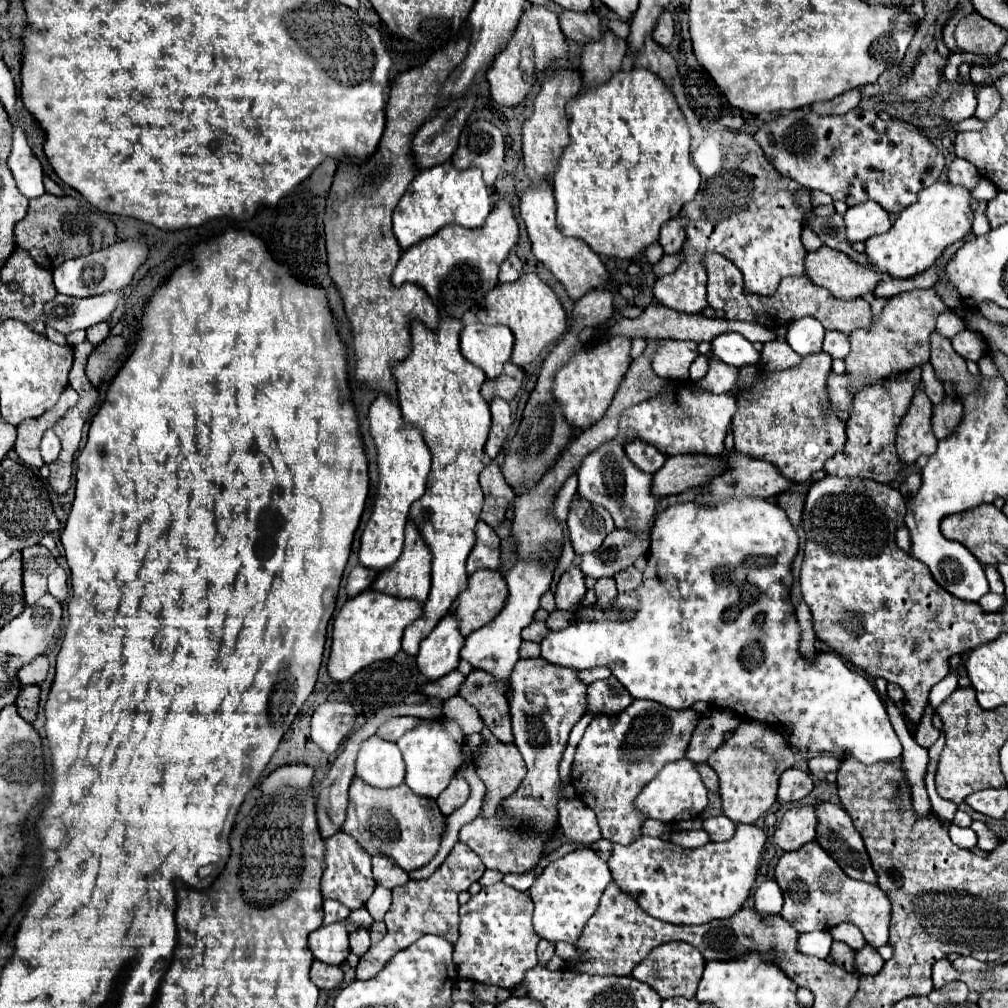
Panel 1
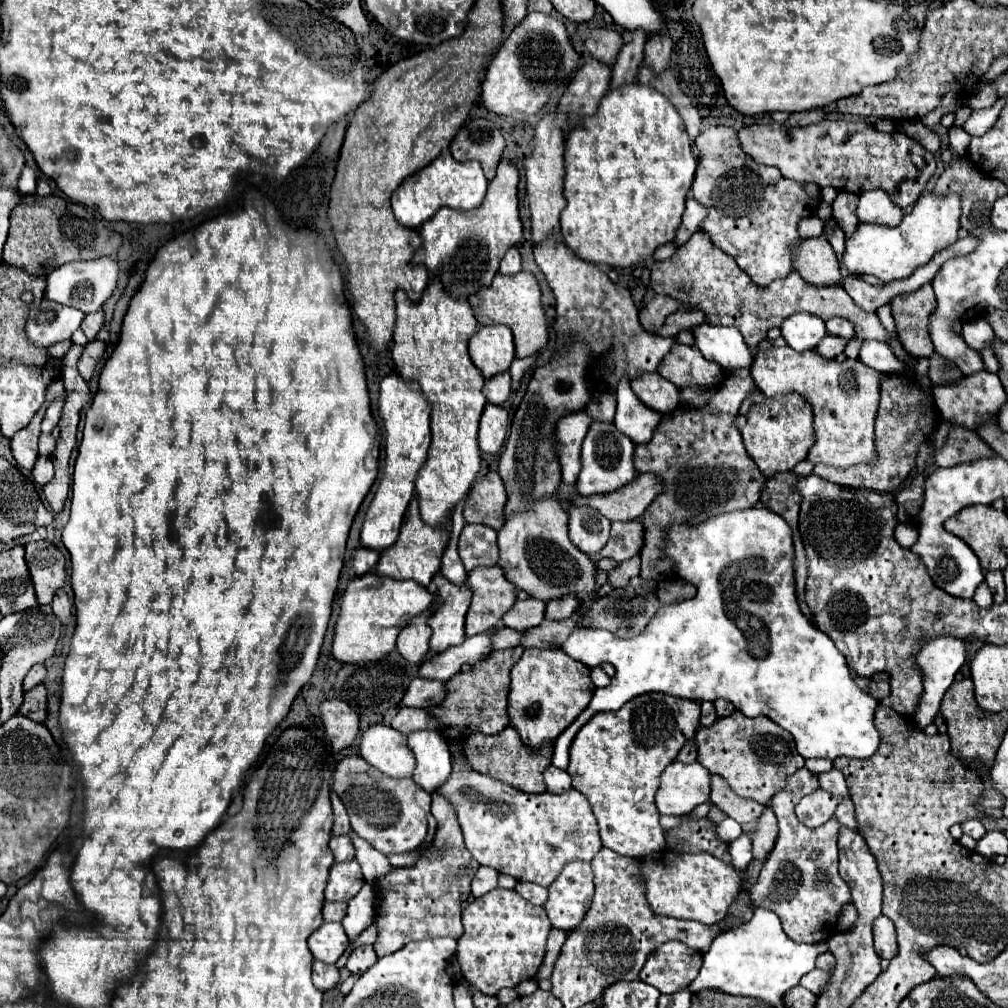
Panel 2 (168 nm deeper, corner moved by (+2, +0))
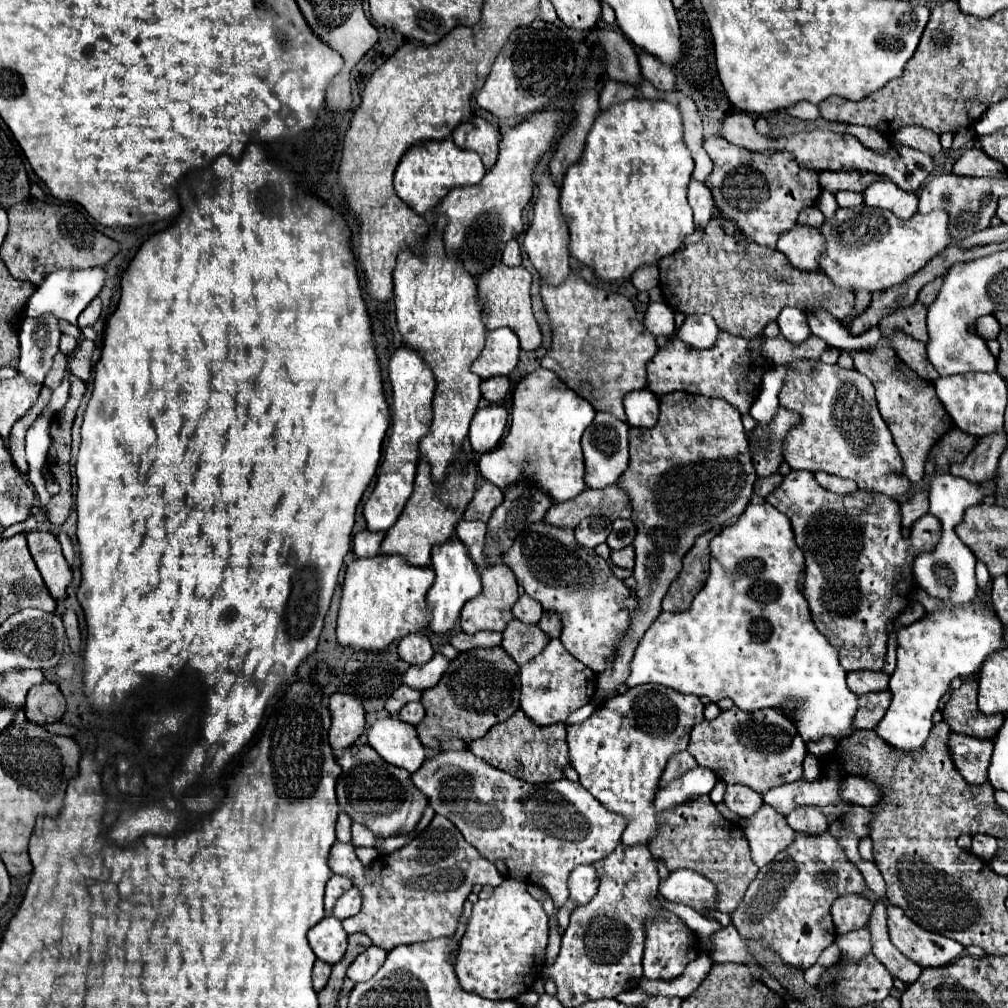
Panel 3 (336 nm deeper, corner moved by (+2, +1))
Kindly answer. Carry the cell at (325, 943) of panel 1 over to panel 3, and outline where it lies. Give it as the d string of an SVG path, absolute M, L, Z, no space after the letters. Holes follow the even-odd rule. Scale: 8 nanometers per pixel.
M324 917L308 931L308 943L318 959L334 965L346 953L346 931L336 917Z

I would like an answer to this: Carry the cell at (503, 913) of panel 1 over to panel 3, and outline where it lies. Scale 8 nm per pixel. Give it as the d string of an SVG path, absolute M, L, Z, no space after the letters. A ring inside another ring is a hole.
M504 879L502 885L494 887L490 899L474 905L454 965L458 983L464 991L484 999L516 999L536 983L542 963L546 961L546 945L548 915L542 909L542 903L526 891L526 883Z

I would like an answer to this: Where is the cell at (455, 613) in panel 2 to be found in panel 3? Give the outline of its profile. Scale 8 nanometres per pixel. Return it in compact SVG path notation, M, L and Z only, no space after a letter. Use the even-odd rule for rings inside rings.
M450 539L446 541L446 545L438 545L438 549L434 549L432 569L436 573L436 579L426 597L432 603L432 615L434 615L430 627L436 633L444 633L454 627L464 603L482 591L480 569L478 565L474 565L474 561L470 561L470 553L466 553L466 547L460 545L460 541L456 539Z

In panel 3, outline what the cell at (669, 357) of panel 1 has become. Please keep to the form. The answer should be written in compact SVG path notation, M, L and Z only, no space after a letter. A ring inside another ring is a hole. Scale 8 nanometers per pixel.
M570 273L570 277L560 287L542 283L540 295L552 327L552 347L544 355L542 367L558 373L558 377L562 377L562 381L568 383L568 387L574 389L580 397L590 401L596 411L604 411L618 417L620 421L626 421L626 413L622 405L624 395L646 387L646 363L658 351L654 335L648 333L644 325L636 319L636 309L632 307L632 301L626 299L624 295L598 289L586 283L576 273Z

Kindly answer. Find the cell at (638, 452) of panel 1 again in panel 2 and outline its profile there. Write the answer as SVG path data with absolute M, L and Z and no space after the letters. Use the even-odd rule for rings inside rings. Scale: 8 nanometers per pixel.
M622 376L616 386L616 416L614 426L626 434L634 444L646 444L652 438L654 428L662 420L658 412L644 406L632 392L628 376Z

